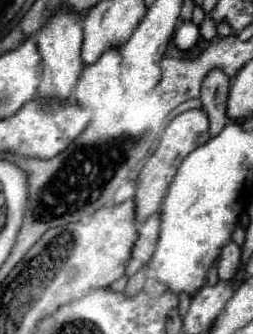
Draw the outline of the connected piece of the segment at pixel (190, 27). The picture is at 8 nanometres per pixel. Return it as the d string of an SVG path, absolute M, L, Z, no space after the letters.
M183 21L177 31L175 31L175 45L179 49L191 49L195 43L197 43L197 37L199 37L199 27L193 23L193 21Z

